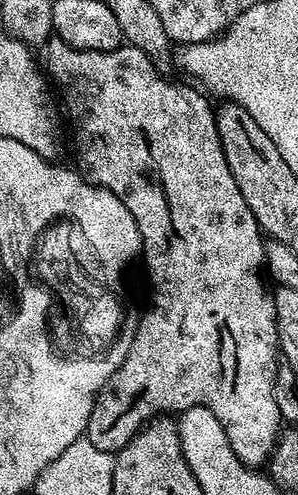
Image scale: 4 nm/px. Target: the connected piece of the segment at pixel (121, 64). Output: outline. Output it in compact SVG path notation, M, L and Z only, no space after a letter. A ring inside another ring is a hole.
M53 36L53 37L52 37L52 38L51 38L51 39L49 39L49 40L47 40L47 41L45 41L45 42L44 42L44 44L43 44L43 45L41 45L41 46L39 46L39 49L38 49L38 57L39 57L39 60L40 60L40 61L41 61L41 62L42 62L42 65L43 65L43 68L44 68L44 69L45 69L45 70L46 70L46 73L47 73L47 76L48 76L48 77L49 77L49 78L50 78L50 81L51 81L51 84L52 84L52 85L53 85L53 86L55 86L55 85L54 85L54 84L56 84L56 85L57 85L57 87L58 87L58 88L60 88L60 97L61 97L61 98L60 98L60 97L59 97L59 100L60 100L60 101L61 101L61 102L62 102L62 109L63 109L63 112L64 112L64 113L65 113L65 114L66 114L66 117L67 117L67 113L66 113L66 112L68 112L68 117L69 117L69 119L70 119L70 120L72 120L72 125L73 125L73 127L74 127L74 128L76 128L76 161L77 161L77 163L76 163L76 162L75 162L75 164L76 164L76 165L77 165L77 166L78 166L78 172L79 172L79 174L80 174L80 176L81 176L81 177L83 177L83 178L84 178L84 180L86 180L86 181L89 181L89 183L91 183L91 184L92 184L92 185L101 185L101 187L102 187L102 188L103 188L103 189L109 189L109 191L111 191L111 192L112 192L112 193L113 193L113 194L114 194L114 195L118 195L118 199L122 199L122 203L126 203L126 207L127 207L127 208L128 208L128 210L129 210L129 211L130 211L130 215L134 215L134 223L138 223L138 231L139 231L139 232L140 232L140 243L141 243L141 246L142 246L142 262L143 262L143 261L144 261L144 265L145 265L145 267L146 267L146 268L148 268L148 285L149 285L149 287L150 287L150 288L152 288L152 306L150 306L150 307L149 307L149 309L148 309L148 310L146 310L146 311L145 311L145 310L143 310L143 312L141 312L141 313L140 313L140 322L138 322L138 323L137 323L137 324L136 324L136 334L135 334L135 335L134 335L134 343L133 343L133 344L132 344L132 346L131 346L131 347L130 347L130 351L129 351L129 352L128 352L128 354L127 354L127 355L126 355L126 359L125 359L125 360L124 360L124 361L123 361L123 362L122 362L122 363L121 363L121 365L120 365L120 366L119 366L119 367L118 367L118 371L114 371L114 375L110 375L110 379L106 379L106 383L105 383L105 384L104 384L104 386L102 386L102 388L100 388L100 393L99 393L99 394L98 394L98 395L97 395L97 397L96 397L96 402L95 402L95 403L94 403L94 411L90 411L90 423L89 423L89 424L88 424L88 432L87 432L87 434L86 434L86 439L87 439L87 441L89 441L89 442L90 442L90 443L94 443L94 447L98 447L98 448L99 448L99 449L101 449L101 450L102 450L102 451L106 451L106 452L107 452L107 453L110 453L110 454L115 454L115 453L116 453L116 452L117 452L117 451L119 451L119 450L120 450L120 448L121 448L121 447L123 447L123 446L124 446L124 444L125 444L125 443L127 443L127 442L128 442L128 441L129 441L129 439L130 439L130 438L132 438L132 436L133 436L133 435L135 435L135 433L138 433L138 432L140 432L140 430L141 430L141 428L142 428L142 426L143 426L143 425L144 425L144 424L145 424L145 423L147 423L147 422L149 422L149 421L151 421L151 420L153 420L153 419L155 419L155 418L157 418L157 417L159 417L159 416L161 416L161 415L179 415L179 414L181 414L181 413L183 413L183 412L184 412L184 410L185 410L185 409L189 409L189 408L190 408L190 407L194 407L194 406L195 406L195 405L201 405L201 406L202 406L202 407L206 407L206 408L207 408L207 409L209 409L209 410L210 410L210 411L214 411L214 419L218 419L218 423L222 423L222 427L223 427L223 428L224 428L224 430L225 430L225 431L226 431L226 439L230 439L230 447L232 447L232 448L233 448L233 449L234 449L234 455L236 455L236 456L237 456L237 457L238 457L238 459L239 459L239 460L240 460L240 461L241 461L241 463L243 463L243 465L250 465L250 466L253 466L253 467L260 467L260 466L263 466L263 465L264 465L264 464L265 464L265 462L267 462L267 460L268 460L268 456L270 456L270 455L271 455L271 453L272 453L272 448L273 448L273 447L275 447L275 445L276 445L276 439L277 439L277 437L279 437L279 436L280 436L280 434L281 434L281 432L282 432L282 422L281 422L281 420L280 420L280 412L279 412L279 411L278 411L278 403L274 403L274 379L275 379L275 378L276 378L276 366L277 366L277 364L278 364L278 350L279 350L279 347L280 347L280 340L279 340L279 339L278 339L278 331L277 331L277 330L276 330L276 308L275 308L275 307L274 307L274 296L273 296L273 294L272 294L272 293L271 293L271 292L270 292L270 289L269 289L269 293L268 293L268 289L267 289L267 287L266 287L266 286L264 286L264 281L265 281L265 278L264 278L264 277L263 277L263 276L262 276L262 274L263 274L263 273L264 273L264 272L265 272L265 268L264 268L264 242L265 242L265 240L266 240L266 237L265 237L265 234L264 234L264 233L263 233L263 232L262 232L262 230L261 230L261 227L260 227L260 225L259 225L259 224L258 224L258 222L257 222L257 221L256 221L256 220L255 220L255 219L254 219L254 215L253 215L253 214L252 214L252 212L251 212L251 211L250 211L250 207L246 207L246 199L242 199L242 191L238 191L238 183L234 183L234 175L230 175L230 167L226 167L226 155L222 155L222 143L221 143L221 142L220 142L220 140L219 140L219 139L218 139L218 127L217 127L217 126L216 126L216 111L215 111L215 108L214 108L214 105L213 105L213 102L211 102L211 103L210 103L210 102L208 102L208 101L207 101L207 99L206 99L206 98L204 98L204 97L203 97L203 95L204 95L204 96L205 96L205 94L204 94L204 93L203 93L203 92L201 92L201 90L200 90L200 89L199 89L199 88L196 88L196 89L197 89L197 90L196 90L196 89L191 89L191 87L190 87L190 86L188 86L188 85L175 85L175 83L174 83L174 82L172 82L172 81L167 81L167 79L166 79L166 78L164 78L164 77L160 77L160 73L159 73L159 71L158 71L158 70L156 70L156 65L157 65L157 62L156 62L156 61L155 61L155 60L153 60L153 58L151 58L151 57L148 57L148 56L147 56L147 55L145 55L145 53L143 53L143 51L142 51L142 50L141 50L141 49L138 49L138 48L136 48L136 46L135 46L135 45L130 45L130 44L127 44L127 43L124 43L124 44L121 44L121 46L120 46L120 48L118 48L118 49L115 49L115 50L114 50L114 51L106 51L106 52L105 52L105 53L103 53L103 52L102 52L102 51L86 51L86 50L85 50L85 49L75 49L75 48L74 48L74 47L70 47L70 46L69 46L69 45L67 45L67 43L65 43L65 42L64 42L64 40L62 40L62 38L61 38L61 37L58 37L58 36Z

